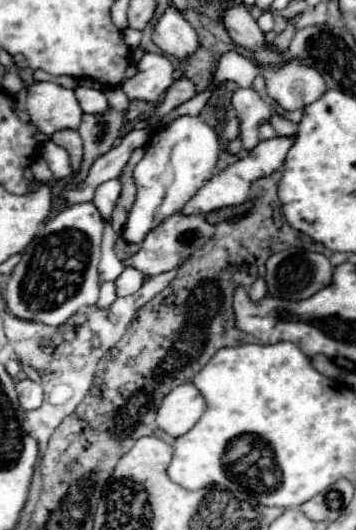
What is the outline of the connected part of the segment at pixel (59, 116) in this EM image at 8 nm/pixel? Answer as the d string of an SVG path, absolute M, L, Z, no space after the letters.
M34 83L28 87L26 111L30 121L46 135L58 129L76 129L82 119L74 91L56 83Z

